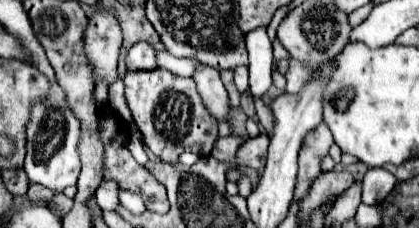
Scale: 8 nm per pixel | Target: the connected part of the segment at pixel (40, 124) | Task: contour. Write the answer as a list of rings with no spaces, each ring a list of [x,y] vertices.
[[[51,83],[47,99],[33,105],[31,121],[27,125],[25,173],[31,179],[31,183],[39,183],[55,193],[63,193],[65,187],[75,185],[81,171],[77,141],[79,141],[79,121],[73,117],[71,109],[67,107],[63,89],[57,83]]]

